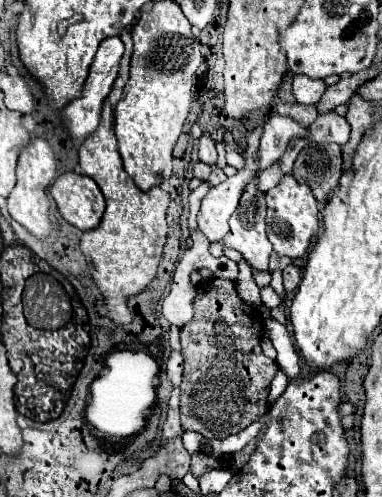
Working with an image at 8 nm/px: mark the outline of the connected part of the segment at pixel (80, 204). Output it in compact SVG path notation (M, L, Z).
M65 172L53 182L49 192L61 216L71 226L79 230L93 230L99 226L105 212L105 200L99 186L89 176Z

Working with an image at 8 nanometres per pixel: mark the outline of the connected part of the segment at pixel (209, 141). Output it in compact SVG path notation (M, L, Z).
M203 132L201 134L201 138L199 138L199 154L201 154L201 162L207 162L207 164L215 164L215 160L217 160L217 152L215 152L215 142L213 142L213 138L207 134L207 132Z

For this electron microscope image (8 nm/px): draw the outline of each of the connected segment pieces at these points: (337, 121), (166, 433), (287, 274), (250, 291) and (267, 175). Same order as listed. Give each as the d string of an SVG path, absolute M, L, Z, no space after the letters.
M329 110L317 116L317 120L309 126L309 134L315 142L335 142L343 146L349 140L349 124L335 110Z
M173 388L171 400L169 400L169 414L163 424L163 440L171 440L183 434L181 422L179 422L179 388Z
M289 264L289 266L283 270L283 284L285 284L285 290L287 290L287 292L297 290L299 282L301 282L301 272L299 272L299 268L297 268L295 264Z
M239 260L239 276L235 280L235 288L237 294L241 296L241 300L245 300L251 306L261 306L261 296L259 296L259 288L253 280L253 272L249 268L249 264L245 260Z
M271 166L271 168L263 170L263 172L261 172L261 176L259 176L259 182L257 182L257 190L267 192L269 188L273 188L273 186L277 186L277 184L279 184L281 176L283 176L283 172L279 170L279 166Z

